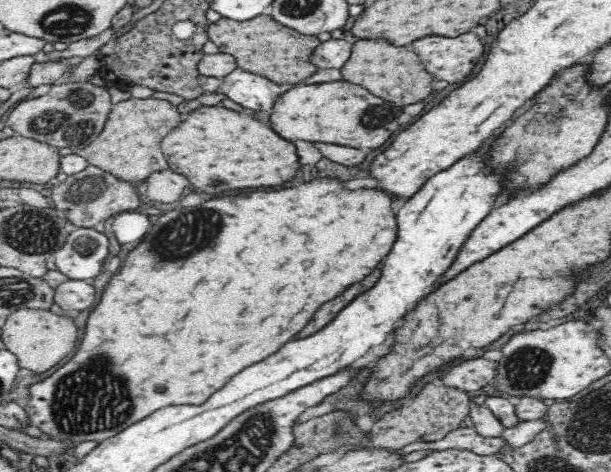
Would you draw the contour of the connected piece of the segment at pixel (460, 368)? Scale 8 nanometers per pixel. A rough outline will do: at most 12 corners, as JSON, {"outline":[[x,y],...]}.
{"outline":[[462,360],[440,379],[463,392],[481,389],[496,376],[497,363]]}

